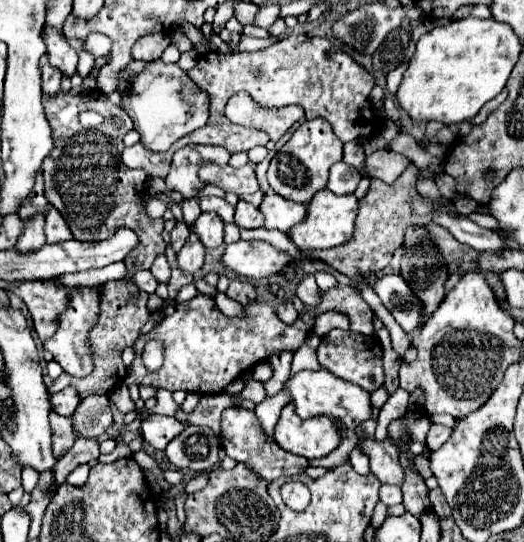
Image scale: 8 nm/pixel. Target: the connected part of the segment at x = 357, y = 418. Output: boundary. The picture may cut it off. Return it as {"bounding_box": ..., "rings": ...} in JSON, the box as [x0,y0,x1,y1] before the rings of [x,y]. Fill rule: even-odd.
{"bounding_box":[285,369,371,468],"rings":[[[319,369],[319,371],[299,371],[297,375],[293,375],[287,383],[285,383],[285,389],[289,389],[291,397],[293,397],[293,403],[297,407],[297,415],[301,419],[311,419],[311,417],[319,417],[319,415],[325,415],[325,417],[331,417],[331,419],[337,419],[345,425],[347,429],[347,439],[343,439],[341,445],[337,449],[333,450],[326,457],[317,459],[317,466],[324,468],[335,468],[345,461],[349,460],[349,454],[355,447],[357,447],[357,441],[359,441],[359,435],[357,435],[357,427],[371,419],[371,401],[369,401],[369,393],[361,387],[357,387],[355,383],[349,383],[345,379],[337,379],[333,377],[327,369]]]}

